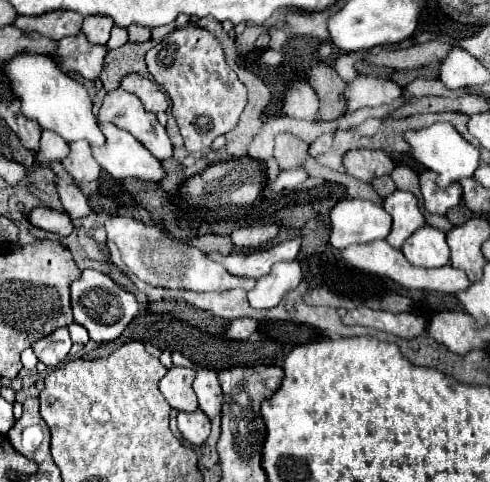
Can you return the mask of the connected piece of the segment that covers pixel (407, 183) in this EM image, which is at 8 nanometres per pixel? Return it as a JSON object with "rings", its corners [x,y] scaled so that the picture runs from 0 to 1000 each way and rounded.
{"rings":[[[810,342],[802,355],[798,355],[798,371],[806,376],[810,392],[822,392],[822,396],[835,396],[843,400],[855,417],[859,417],[859,396],[855,396],[855,367],[843,351],[827,346],[827,342]]]}

